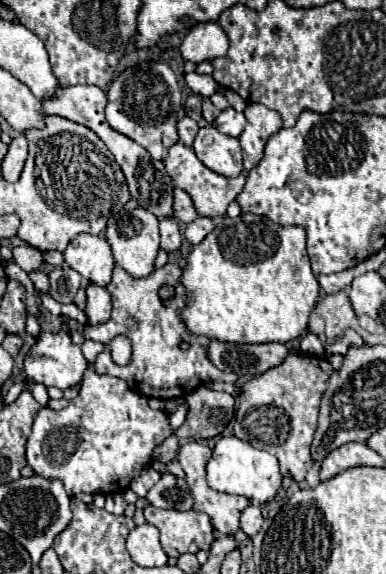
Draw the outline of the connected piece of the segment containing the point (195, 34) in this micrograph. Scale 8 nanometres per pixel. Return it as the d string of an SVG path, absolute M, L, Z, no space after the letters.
M201 22L193 26L179 46L183 60L189 60L193 64L219 58L227 52L227 48L227 34L217 22Z

